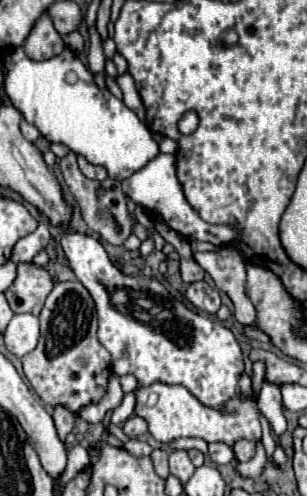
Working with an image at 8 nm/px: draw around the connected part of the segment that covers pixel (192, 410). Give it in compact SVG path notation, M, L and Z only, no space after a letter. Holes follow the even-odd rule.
M152 383L148 387L140 387L136 391L136 409L134 413L142 417L148 423L148 431L156 441L170 443L180 437L200 437L204 441L222 441L226 445L234 445L238 439L260 439L260 421L258 421L258 409L254 401L242 401L240 397L226 403L226 409L222 413L202 405L188 389L182 385L166 385L166 383ZM156 393L158 401L156 405L148 407L148 395Z

